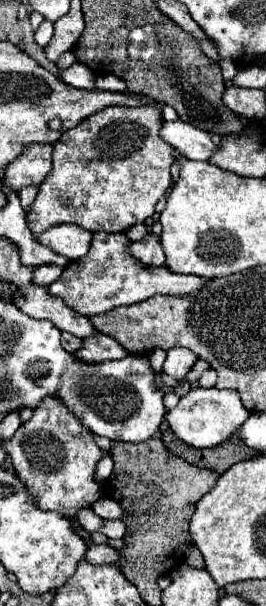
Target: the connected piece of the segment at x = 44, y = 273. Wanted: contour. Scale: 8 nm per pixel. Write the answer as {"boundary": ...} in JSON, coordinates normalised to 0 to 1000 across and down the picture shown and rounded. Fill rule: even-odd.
{"boundary":[[[143,439],[128,446],[128,469],[135,472],[188,472],[203,462],[218,462],[218,455],[233,452],[226,439]]]}

